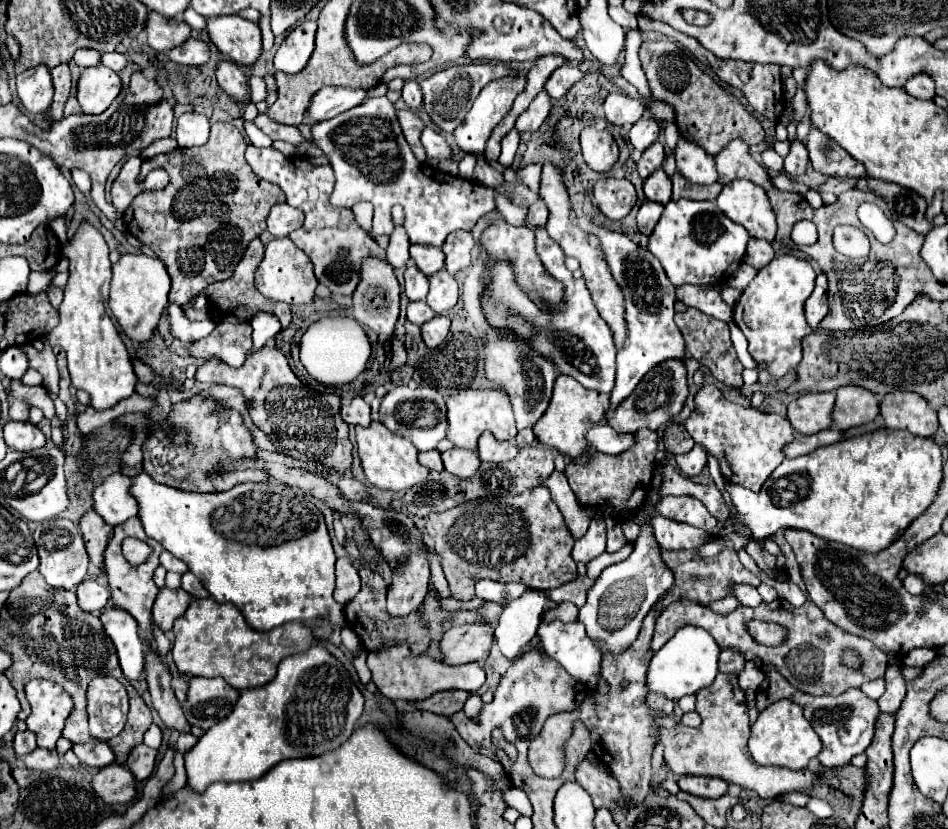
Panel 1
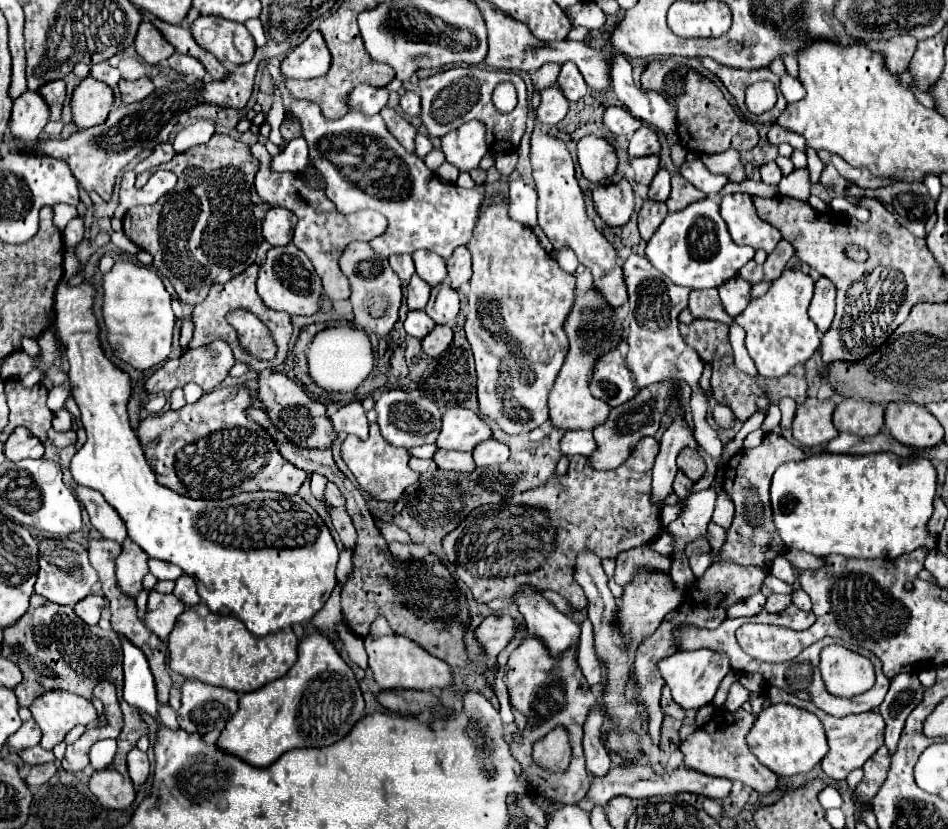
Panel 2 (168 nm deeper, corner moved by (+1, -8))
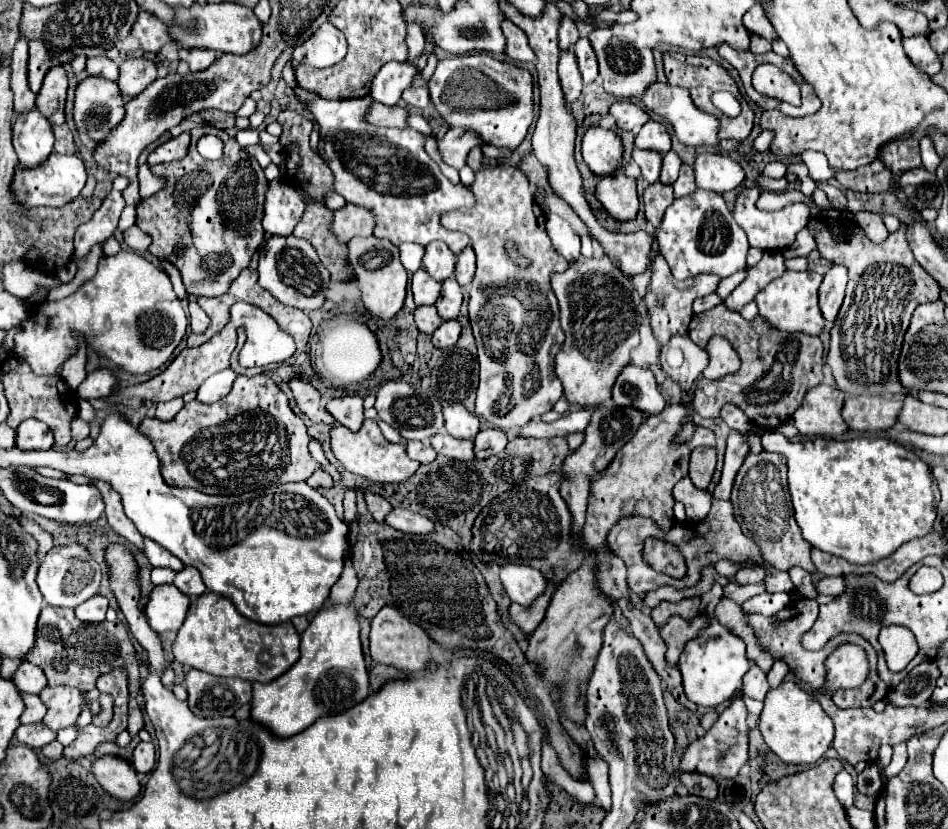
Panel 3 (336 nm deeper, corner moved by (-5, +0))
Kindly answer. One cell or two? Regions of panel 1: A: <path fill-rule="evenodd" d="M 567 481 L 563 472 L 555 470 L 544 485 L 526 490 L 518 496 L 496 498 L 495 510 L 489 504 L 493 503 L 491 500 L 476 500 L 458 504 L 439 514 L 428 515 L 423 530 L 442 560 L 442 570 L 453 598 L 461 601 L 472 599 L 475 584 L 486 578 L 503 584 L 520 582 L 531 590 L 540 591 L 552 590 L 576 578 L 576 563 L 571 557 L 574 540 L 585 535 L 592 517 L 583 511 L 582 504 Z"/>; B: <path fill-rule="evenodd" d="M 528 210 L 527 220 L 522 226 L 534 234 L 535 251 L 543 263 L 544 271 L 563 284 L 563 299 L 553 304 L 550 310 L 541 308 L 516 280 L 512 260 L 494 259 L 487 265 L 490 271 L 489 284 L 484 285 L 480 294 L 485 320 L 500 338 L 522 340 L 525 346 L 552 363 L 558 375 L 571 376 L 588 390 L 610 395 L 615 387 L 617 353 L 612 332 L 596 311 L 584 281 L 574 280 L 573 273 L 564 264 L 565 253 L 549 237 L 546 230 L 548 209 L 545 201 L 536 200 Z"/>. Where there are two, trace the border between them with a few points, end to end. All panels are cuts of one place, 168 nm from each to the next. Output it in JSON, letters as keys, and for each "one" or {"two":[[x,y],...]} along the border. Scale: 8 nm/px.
{"A":{"two":[[544,484],[550,493],[551,499],[558,508],[566,528],[574,539]]},"B":"one"}

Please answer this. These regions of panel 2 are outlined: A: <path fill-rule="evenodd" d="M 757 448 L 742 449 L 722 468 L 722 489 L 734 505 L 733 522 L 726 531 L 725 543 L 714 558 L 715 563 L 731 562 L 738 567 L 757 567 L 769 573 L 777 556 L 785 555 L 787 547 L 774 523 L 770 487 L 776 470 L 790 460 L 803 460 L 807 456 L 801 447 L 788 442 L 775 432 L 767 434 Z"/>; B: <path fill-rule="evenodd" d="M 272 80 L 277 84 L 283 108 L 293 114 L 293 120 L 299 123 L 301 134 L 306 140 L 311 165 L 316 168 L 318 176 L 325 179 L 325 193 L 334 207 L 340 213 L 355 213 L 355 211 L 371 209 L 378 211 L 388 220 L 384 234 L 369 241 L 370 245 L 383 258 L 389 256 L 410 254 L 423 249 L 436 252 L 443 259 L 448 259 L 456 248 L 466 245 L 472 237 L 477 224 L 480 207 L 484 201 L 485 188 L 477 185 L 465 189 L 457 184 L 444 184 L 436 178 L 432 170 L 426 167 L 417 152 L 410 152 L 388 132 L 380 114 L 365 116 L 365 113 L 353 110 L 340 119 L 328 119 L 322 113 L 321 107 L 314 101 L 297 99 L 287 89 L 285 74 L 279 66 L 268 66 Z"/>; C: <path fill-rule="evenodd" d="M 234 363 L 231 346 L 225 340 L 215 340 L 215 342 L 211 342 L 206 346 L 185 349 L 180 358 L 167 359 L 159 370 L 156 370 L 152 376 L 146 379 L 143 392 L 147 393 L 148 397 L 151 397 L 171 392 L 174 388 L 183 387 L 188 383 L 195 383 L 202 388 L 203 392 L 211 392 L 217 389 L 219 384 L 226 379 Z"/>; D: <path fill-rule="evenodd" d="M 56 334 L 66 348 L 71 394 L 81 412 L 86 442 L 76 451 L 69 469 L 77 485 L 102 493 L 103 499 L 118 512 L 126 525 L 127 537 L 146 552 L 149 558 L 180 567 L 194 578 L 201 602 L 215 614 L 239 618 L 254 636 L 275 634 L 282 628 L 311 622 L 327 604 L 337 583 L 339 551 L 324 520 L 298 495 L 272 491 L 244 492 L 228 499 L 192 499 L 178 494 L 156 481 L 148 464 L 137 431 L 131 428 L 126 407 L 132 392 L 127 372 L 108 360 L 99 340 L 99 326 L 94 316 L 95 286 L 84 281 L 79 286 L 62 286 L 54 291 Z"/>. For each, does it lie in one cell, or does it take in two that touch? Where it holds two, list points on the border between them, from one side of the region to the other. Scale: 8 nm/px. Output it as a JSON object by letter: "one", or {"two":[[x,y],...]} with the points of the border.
{"A":"one","B":"one","C":"one","D":"one"}

